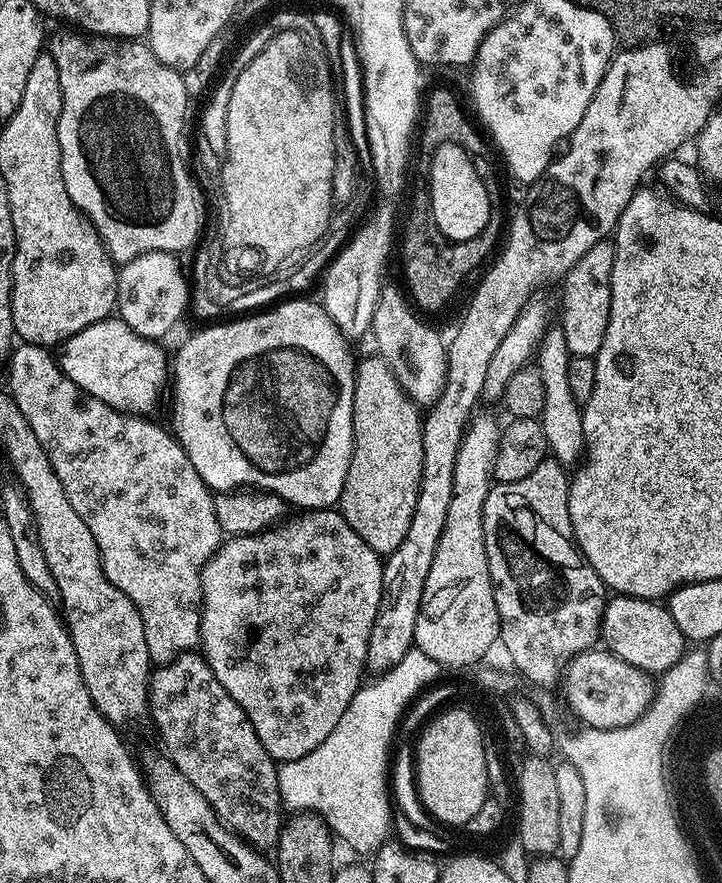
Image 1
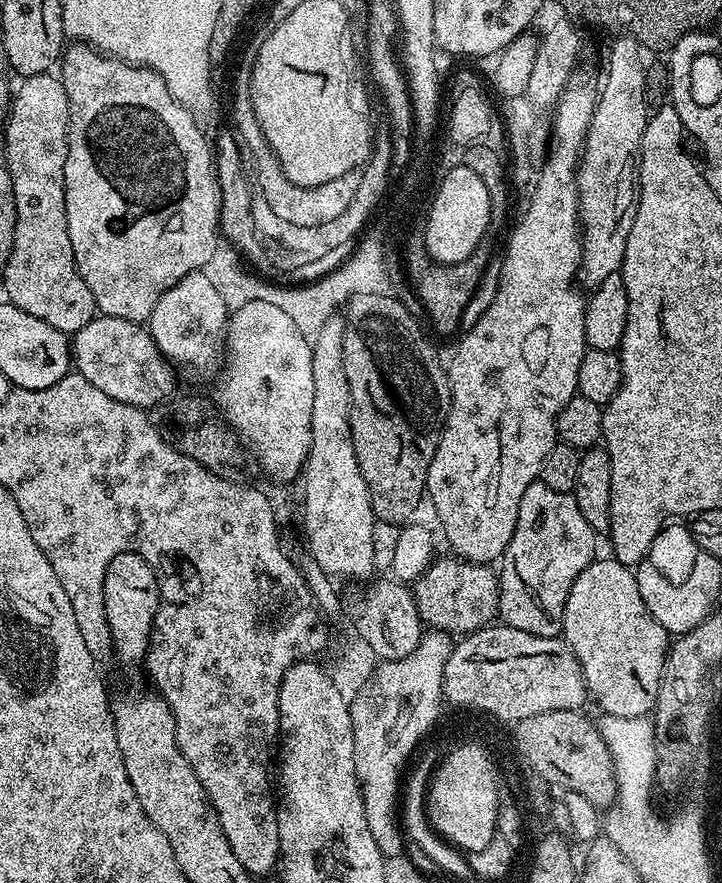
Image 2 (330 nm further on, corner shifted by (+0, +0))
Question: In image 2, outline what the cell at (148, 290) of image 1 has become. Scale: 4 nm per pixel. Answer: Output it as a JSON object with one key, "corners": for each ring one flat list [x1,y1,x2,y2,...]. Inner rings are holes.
{"corners":[[199,271,186,274,186,278,158,298,158,306,154,306,148,316,146,327,160,353,169,361,188,368,208,368,215,362,216,355,225,351,229,319,230,311,217,288]]}

